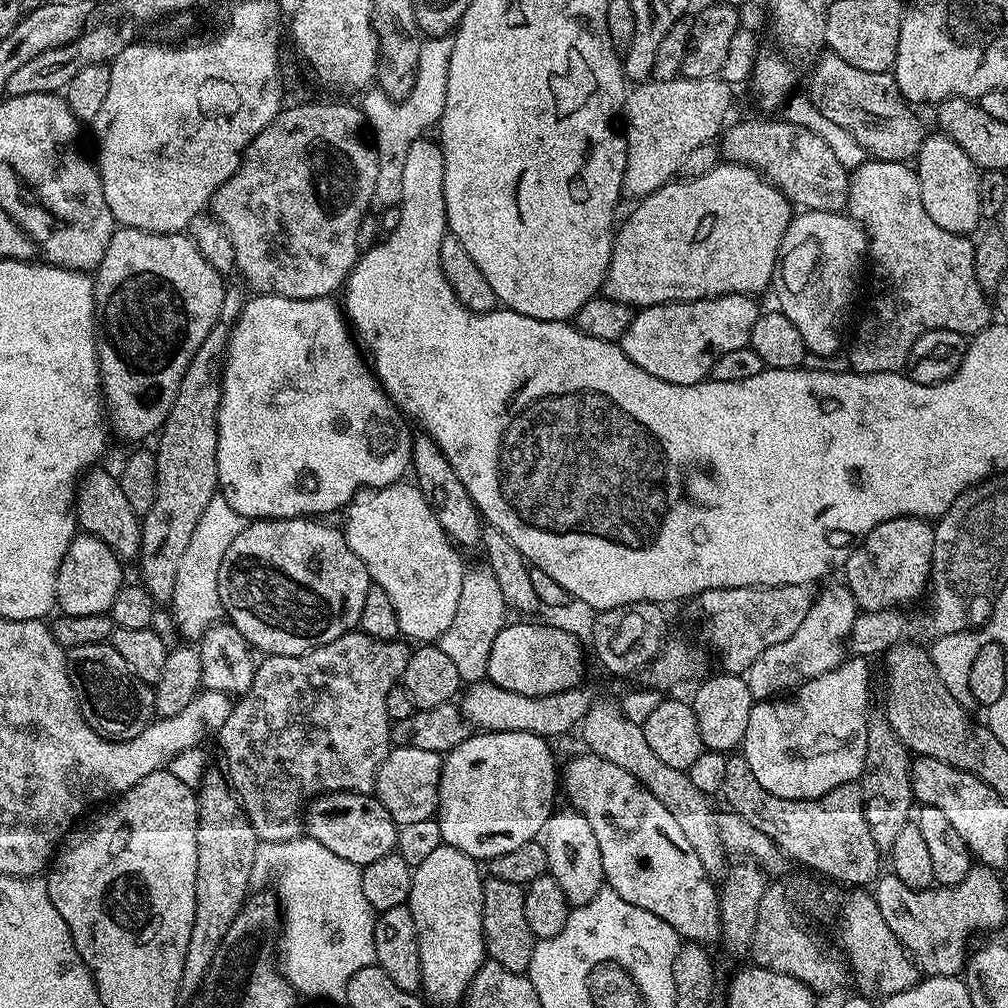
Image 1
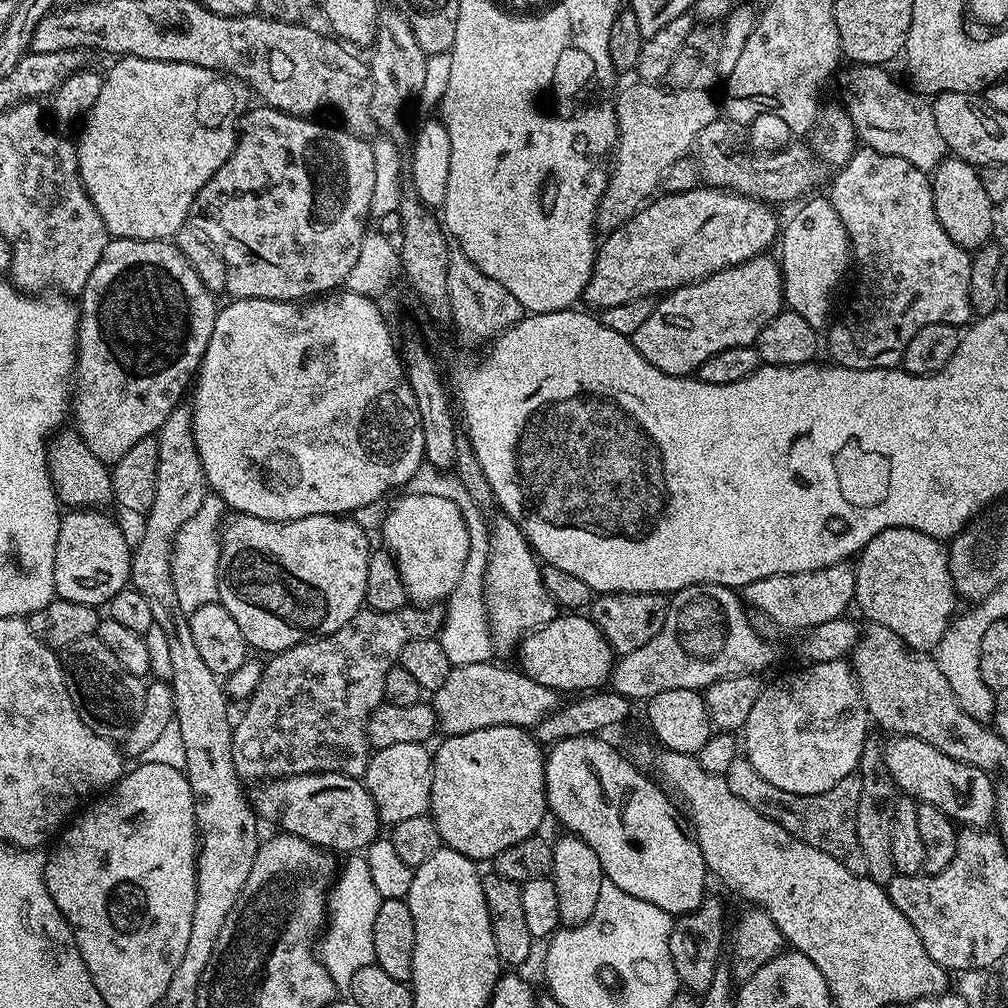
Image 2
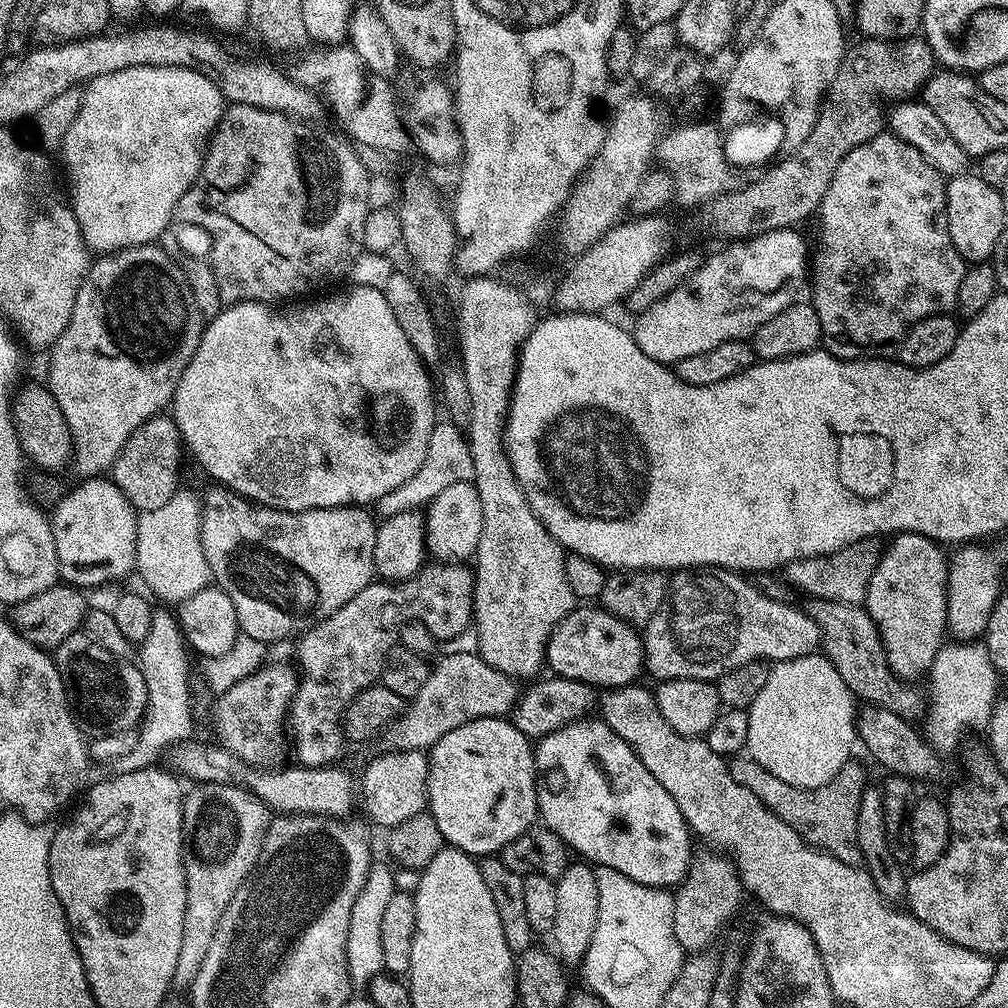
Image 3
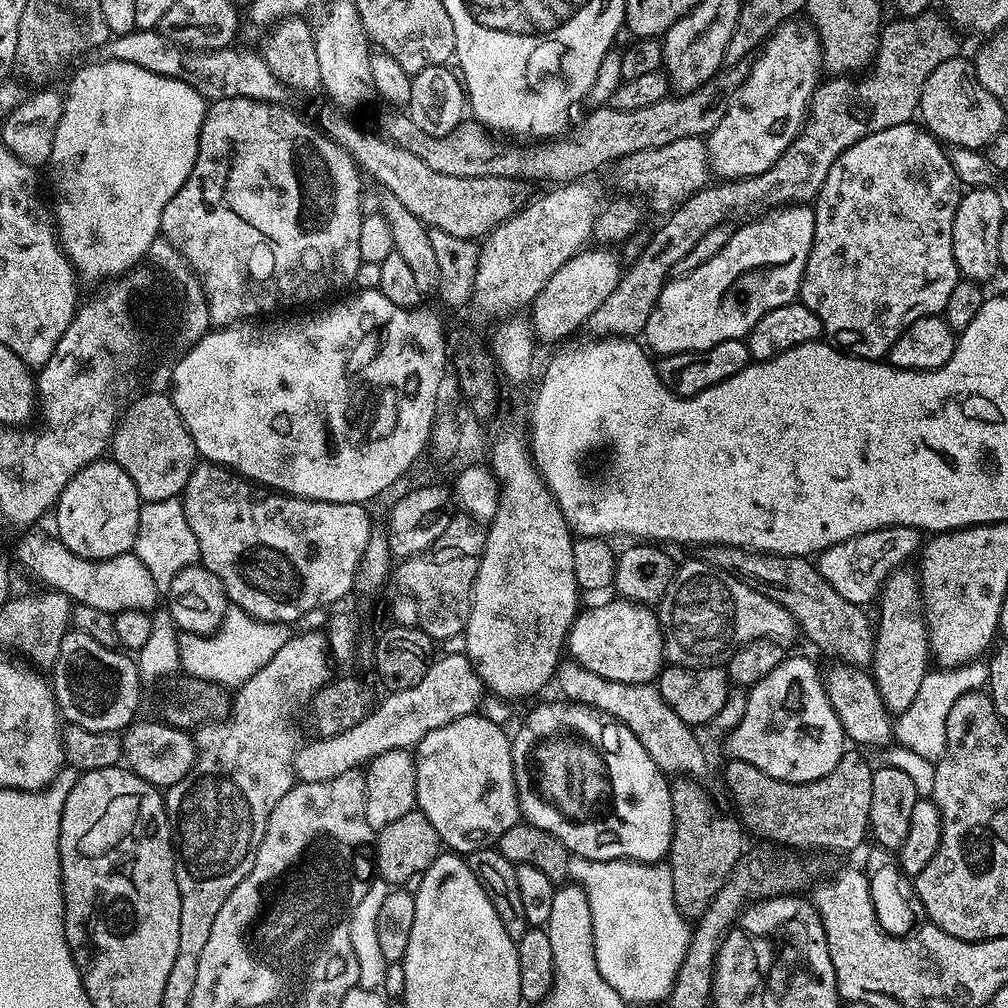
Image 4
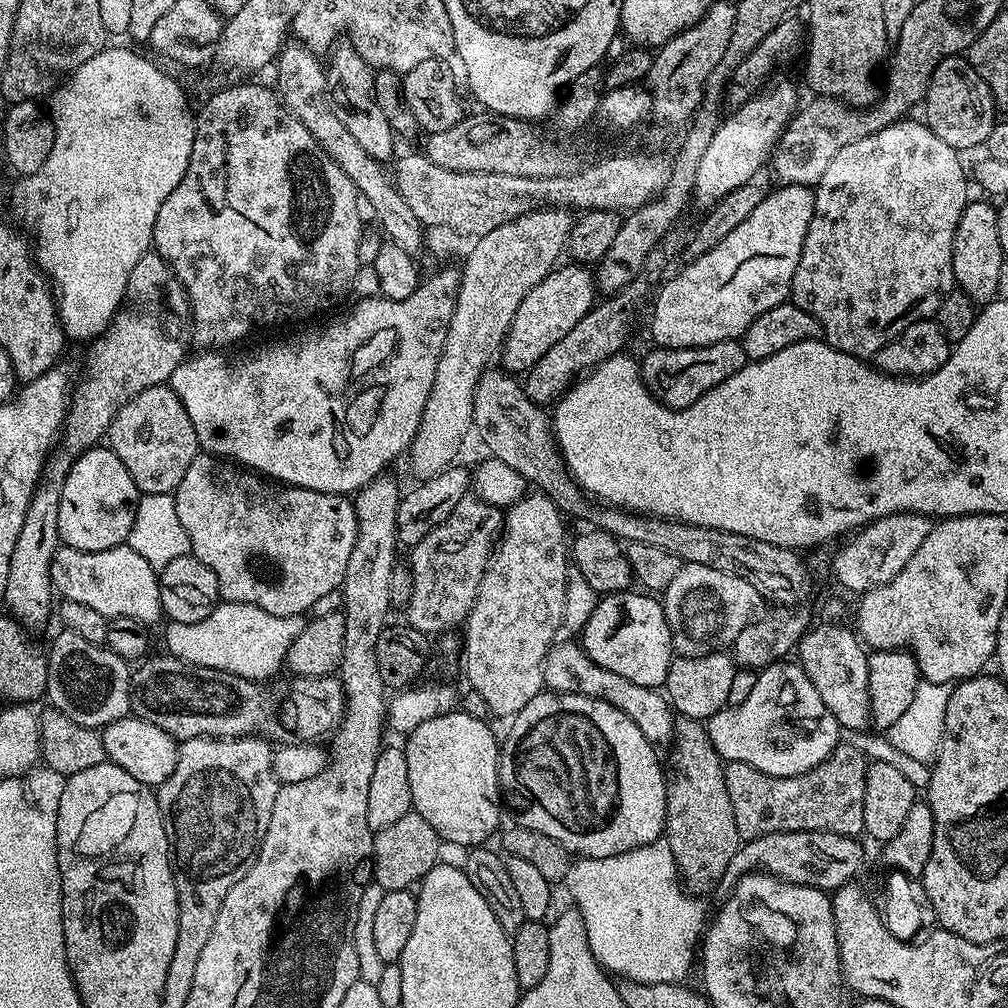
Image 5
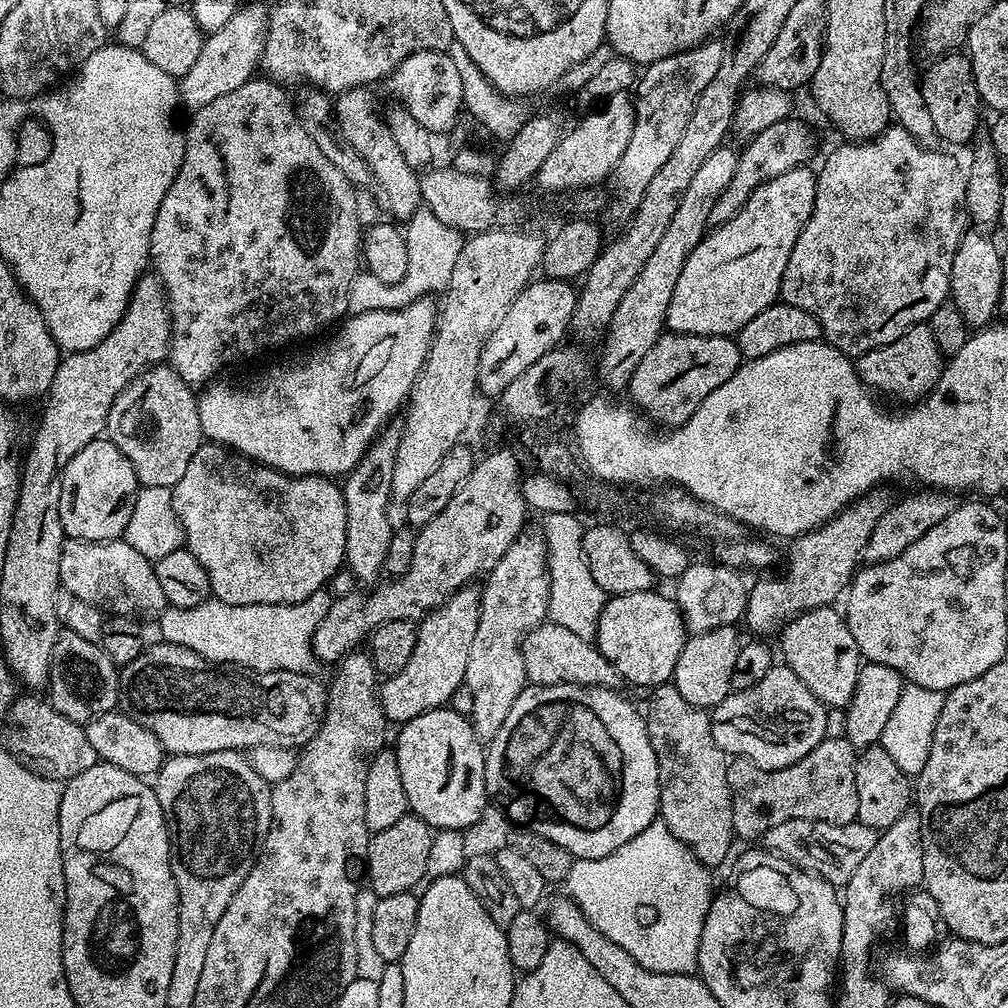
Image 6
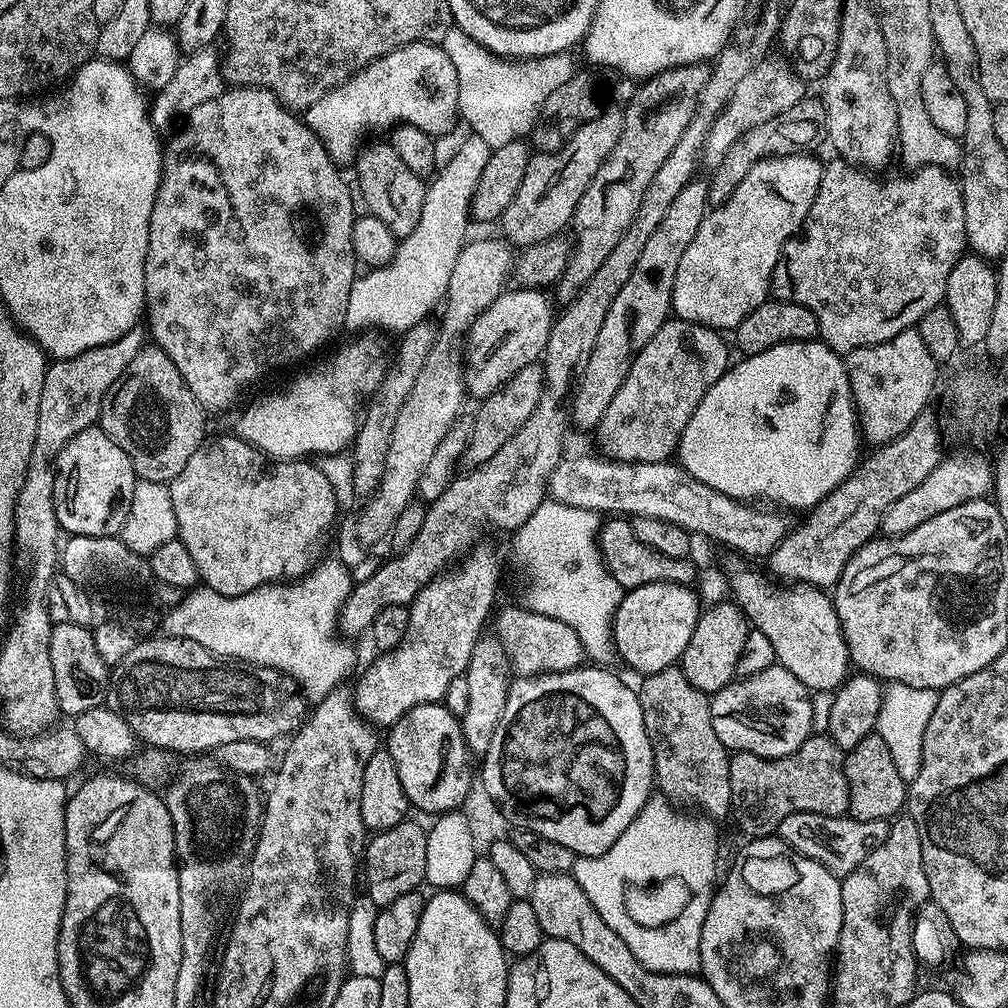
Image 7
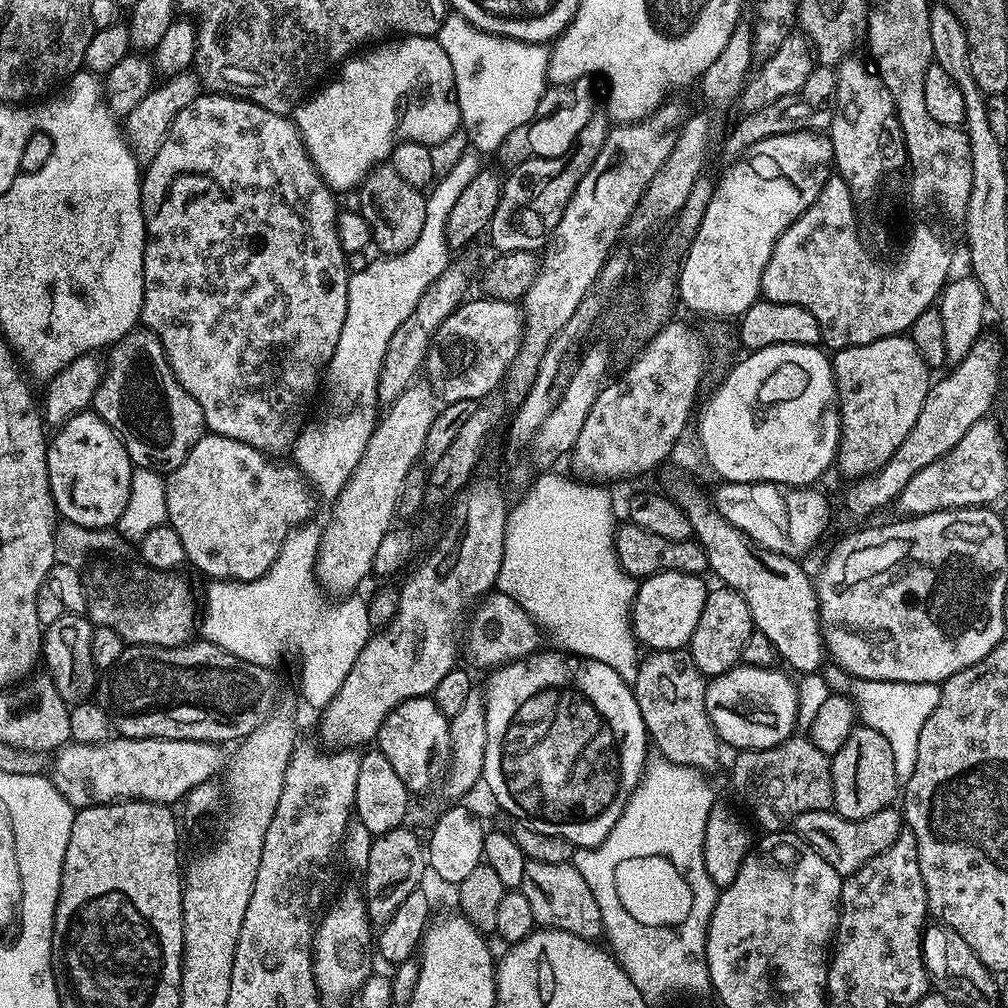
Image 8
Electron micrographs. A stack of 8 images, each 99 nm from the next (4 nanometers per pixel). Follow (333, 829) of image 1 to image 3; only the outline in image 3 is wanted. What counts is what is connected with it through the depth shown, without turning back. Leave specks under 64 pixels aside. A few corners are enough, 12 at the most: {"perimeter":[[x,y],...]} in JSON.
{"perimeter":[[222,746],[171,749],[173,773],[234,784],[273,813],[348,818],[340,769],[253,766]]}

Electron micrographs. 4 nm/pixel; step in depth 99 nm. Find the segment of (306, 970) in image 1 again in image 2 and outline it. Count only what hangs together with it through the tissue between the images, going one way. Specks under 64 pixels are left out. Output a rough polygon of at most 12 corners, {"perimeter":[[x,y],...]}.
{"perimeter":[[352,854],[326,896],[318,959],[337,989],[375,964],[381,897]]}

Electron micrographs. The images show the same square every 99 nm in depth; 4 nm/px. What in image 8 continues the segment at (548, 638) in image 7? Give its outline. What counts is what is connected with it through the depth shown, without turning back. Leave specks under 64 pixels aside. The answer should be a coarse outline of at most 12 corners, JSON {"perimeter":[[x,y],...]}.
{"perimeter":[[505,592],[467,617],[462,656],[495,670],[541,647],[541,629]]}

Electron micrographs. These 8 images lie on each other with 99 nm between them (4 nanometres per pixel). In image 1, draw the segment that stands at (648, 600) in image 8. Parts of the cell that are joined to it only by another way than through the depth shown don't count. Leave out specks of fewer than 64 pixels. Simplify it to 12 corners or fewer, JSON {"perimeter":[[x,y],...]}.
{"perimeter":[[552,624],[494,638],[487,679],[514,694],[581,687],[584,648]]}

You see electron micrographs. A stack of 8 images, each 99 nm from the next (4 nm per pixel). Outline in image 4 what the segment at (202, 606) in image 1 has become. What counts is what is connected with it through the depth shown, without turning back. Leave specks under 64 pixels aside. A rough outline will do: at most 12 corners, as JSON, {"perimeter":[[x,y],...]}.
{"perimeter":[[179,499],[141,503],[134,554],[158,586],[199,561]]}

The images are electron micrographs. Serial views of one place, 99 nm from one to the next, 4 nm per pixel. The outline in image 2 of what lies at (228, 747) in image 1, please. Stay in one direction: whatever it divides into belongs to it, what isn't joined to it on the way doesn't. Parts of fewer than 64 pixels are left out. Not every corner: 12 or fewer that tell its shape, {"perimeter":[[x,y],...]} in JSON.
{"perimeter":[[436,606],[361,610],[265,663],[241,781],[363,777],[368,719]]}

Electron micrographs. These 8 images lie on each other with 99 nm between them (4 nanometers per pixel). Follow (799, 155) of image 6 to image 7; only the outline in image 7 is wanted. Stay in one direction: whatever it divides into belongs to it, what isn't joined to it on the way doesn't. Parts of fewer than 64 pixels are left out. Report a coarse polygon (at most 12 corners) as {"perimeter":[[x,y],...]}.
{"perimeter":[[785,114],[746,130],[707,177],[709,205],[726,203],[764,157],[812,144],[817,121]]}

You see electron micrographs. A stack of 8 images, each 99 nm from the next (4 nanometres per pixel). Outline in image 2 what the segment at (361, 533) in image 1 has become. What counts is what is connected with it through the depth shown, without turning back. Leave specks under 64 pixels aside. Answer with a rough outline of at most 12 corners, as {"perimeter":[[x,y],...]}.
{"perimeter":[[408,492],[380,532],[409,601],[436,606],[470,545],[450,498]]}

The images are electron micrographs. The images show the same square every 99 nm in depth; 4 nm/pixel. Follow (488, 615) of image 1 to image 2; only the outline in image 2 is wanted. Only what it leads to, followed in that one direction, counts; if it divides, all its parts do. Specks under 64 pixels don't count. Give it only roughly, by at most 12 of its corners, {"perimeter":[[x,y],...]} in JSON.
{"perimeter":[[420,467],[416,494],[450,498],[470,539],[438,639],[453,667],[489,663],[487,517],[455,473]]}

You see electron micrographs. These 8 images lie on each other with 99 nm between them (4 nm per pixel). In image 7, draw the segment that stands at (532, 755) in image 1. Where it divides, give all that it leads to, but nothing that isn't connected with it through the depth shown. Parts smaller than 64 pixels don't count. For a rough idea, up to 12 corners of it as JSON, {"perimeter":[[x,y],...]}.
{"perimeter":[[419,704],[387,729],[413,809],[459,809],[474,783],[461,721]]}

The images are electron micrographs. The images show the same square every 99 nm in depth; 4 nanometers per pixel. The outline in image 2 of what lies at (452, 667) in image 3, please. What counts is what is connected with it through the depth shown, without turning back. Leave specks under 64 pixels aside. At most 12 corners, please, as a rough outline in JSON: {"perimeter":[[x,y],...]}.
{"perimeter":[[496,662],[453,667],[434,694],[449,737],[532,730],[558,693]]}

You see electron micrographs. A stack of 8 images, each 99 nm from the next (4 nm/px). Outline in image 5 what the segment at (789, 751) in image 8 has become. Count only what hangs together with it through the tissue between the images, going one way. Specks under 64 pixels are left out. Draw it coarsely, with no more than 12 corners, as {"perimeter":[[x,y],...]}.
{"perimeter":[[841,742],[771,776],[723,765],[741,841],[864,832],[869,761]]}

